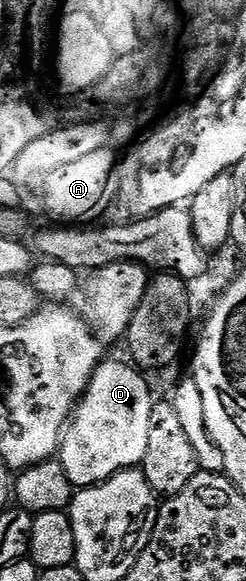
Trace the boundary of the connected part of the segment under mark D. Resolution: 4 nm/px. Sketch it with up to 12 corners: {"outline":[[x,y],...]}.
{"outline":[[105,360],[72,411],[58,461],[73,487],[139,467],[154,395]]}

